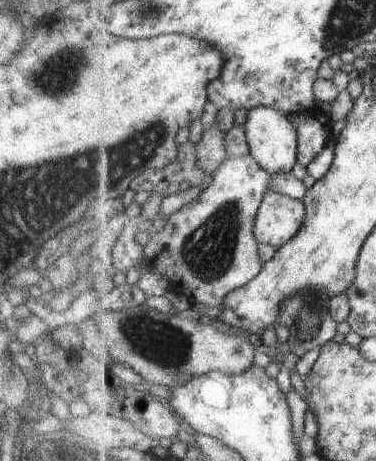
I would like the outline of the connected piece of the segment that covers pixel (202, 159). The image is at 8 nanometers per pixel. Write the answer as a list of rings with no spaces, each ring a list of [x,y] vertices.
[[[214,122],[201,136],[200,141],[197,142],[198,159],[196,161],[202,171],[213,175],[218,166],[226,161],[226,135],[227,133],[220,129],[220,125]]]

